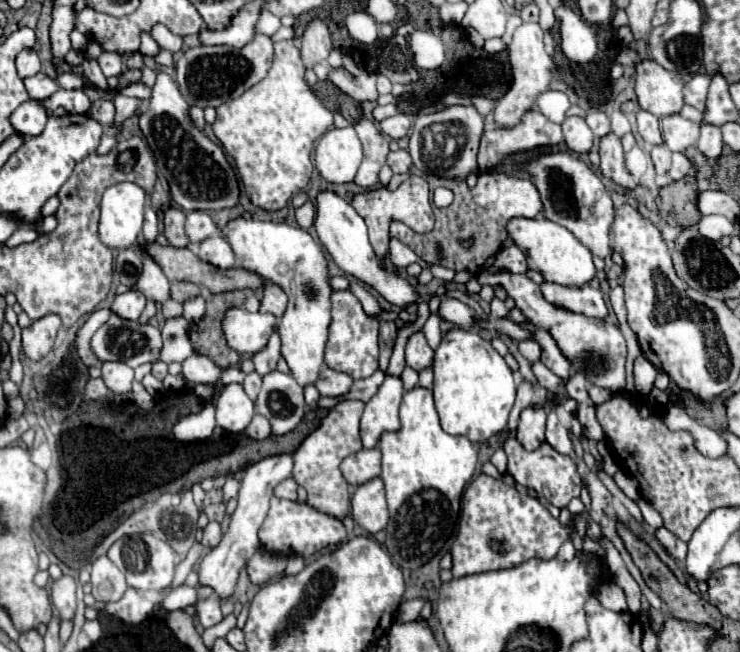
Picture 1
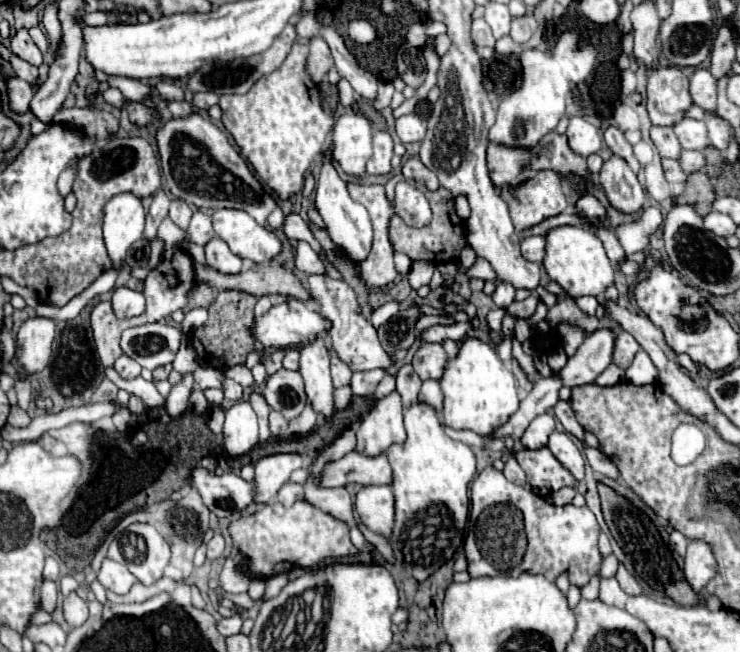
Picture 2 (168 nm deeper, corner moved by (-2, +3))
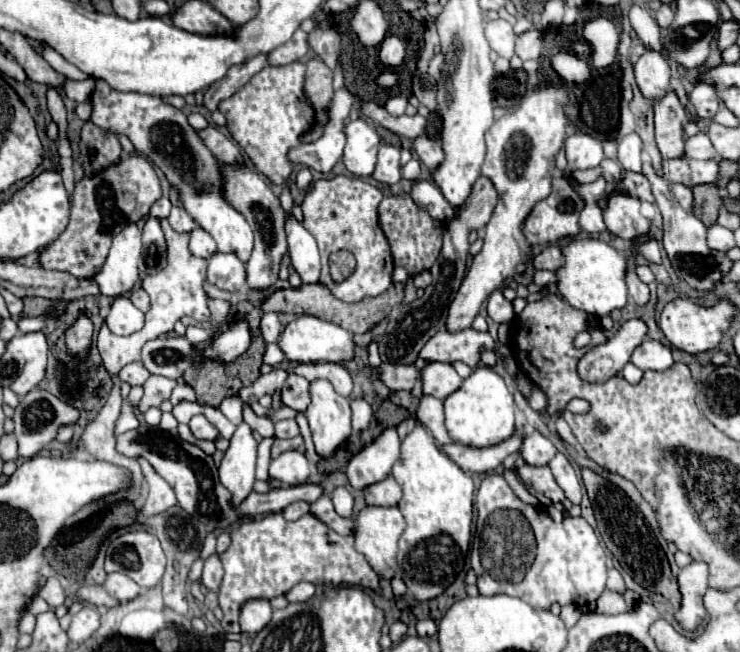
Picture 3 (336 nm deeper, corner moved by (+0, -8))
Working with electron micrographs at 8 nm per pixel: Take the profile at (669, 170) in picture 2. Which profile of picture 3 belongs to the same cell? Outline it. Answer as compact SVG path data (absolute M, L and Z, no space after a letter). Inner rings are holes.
M671 183L671 191L673 191L673 195L677 197L679 205L681 205L685 211L691 211L691 207L693 207L691 189L685 187L685 185L681 185L681 183Z

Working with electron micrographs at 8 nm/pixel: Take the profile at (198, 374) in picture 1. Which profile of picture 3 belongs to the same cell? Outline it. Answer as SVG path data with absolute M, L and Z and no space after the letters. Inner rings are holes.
M247 403L243 405L243 421L261 437L273 437L273 423L267 417L257 417Z

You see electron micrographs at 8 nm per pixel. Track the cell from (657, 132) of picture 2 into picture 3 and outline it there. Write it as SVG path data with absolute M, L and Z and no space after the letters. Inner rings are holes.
M675 157L675 159L663 159L663 177L669 183L683 183L691 185L691 175L689 175L689 165L687 157Z

